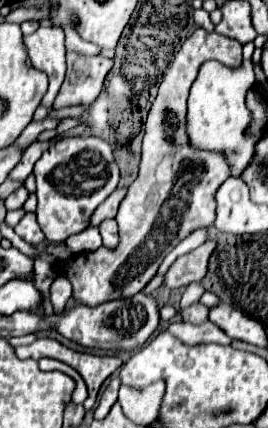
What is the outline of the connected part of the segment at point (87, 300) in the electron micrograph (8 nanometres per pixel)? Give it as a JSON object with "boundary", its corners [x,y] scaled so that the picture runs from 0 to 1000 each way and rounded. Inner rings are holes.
{"boundary":[[[731,65],[679,103],[597,196],[545,280],[515,421],[485,430],[433,500],[448,533],[440,575],[373,575],[351,589],[291,593],[246,631],[246,650],[269,659],[276,678],[269,696],[291,710],[358,715],[433,696],[493,696],[560,659],[597,612],[642,579],[657,579],[664,565],[679,565],[709,542],[799,523],[806,477],[791,458],[858,411],[858,379],[836,355],[731,346],[694,313],[701,215],[761,140],[813,140],[851,159],[896,159],[903,103],[821,79],[784,79],[754,65]]]}

